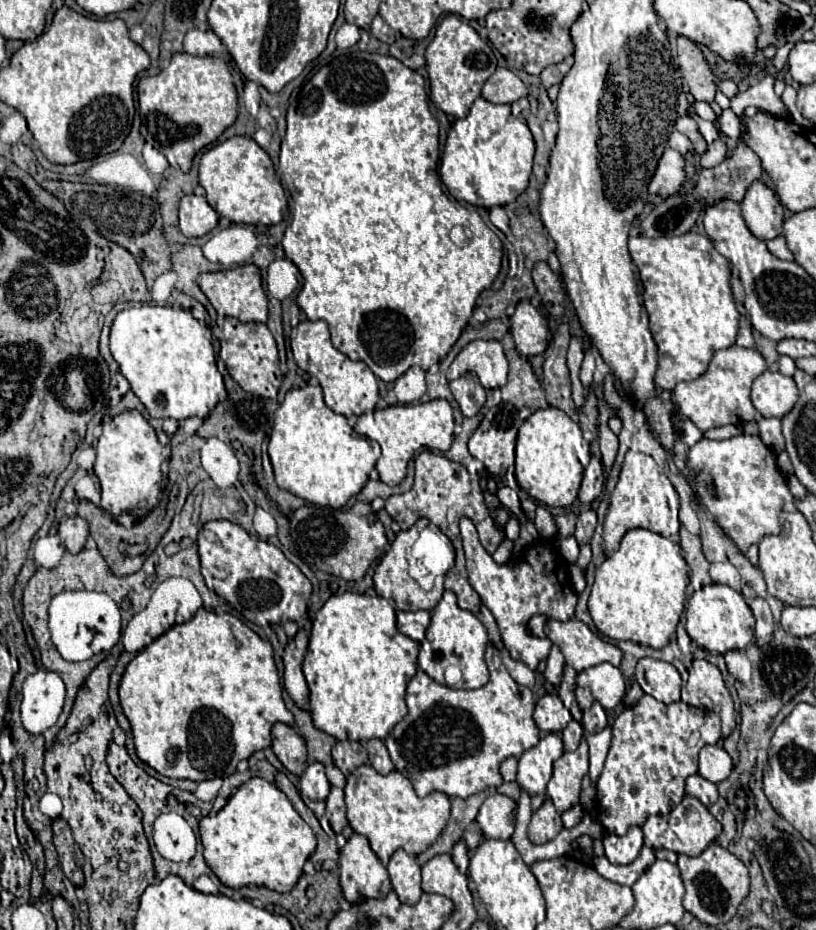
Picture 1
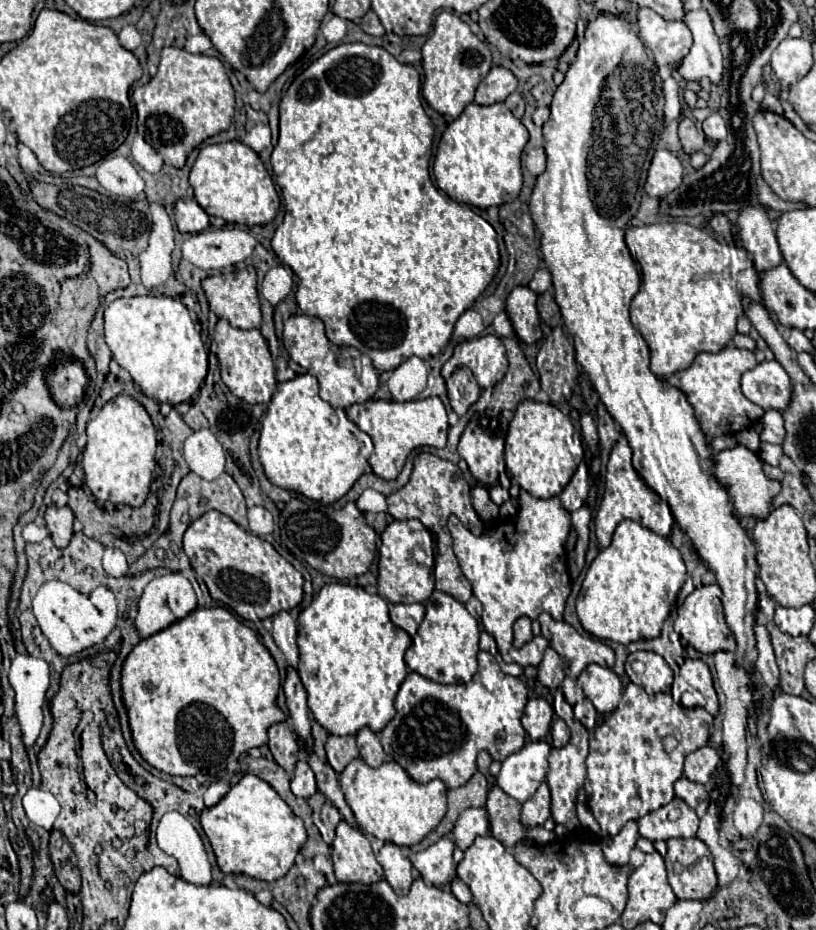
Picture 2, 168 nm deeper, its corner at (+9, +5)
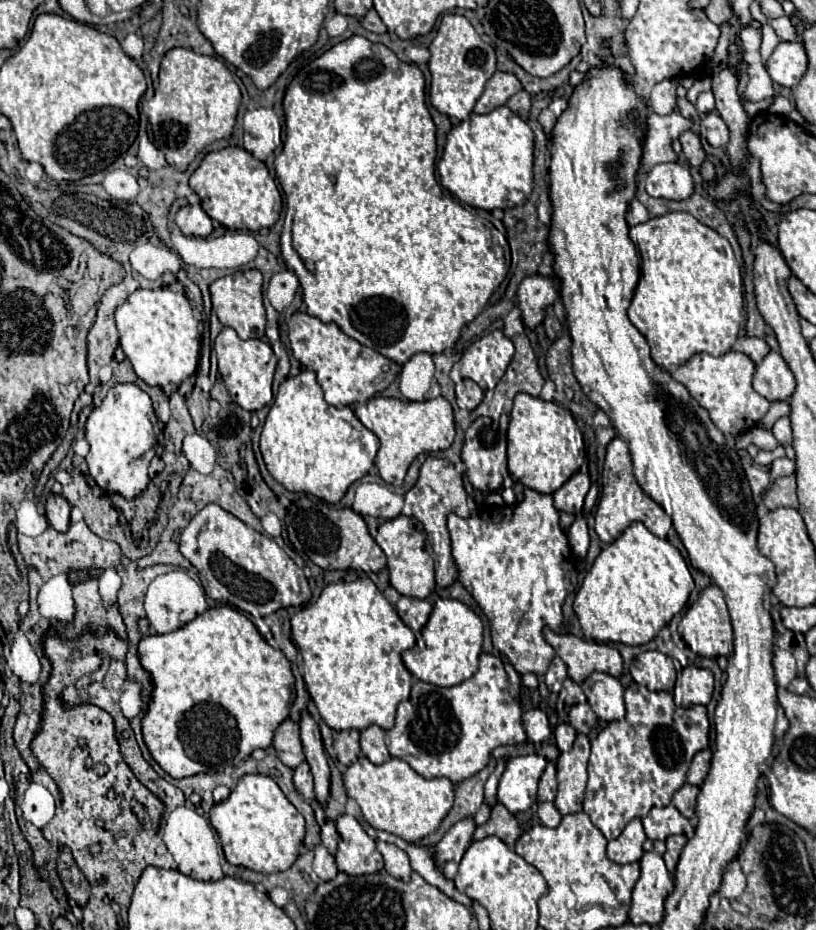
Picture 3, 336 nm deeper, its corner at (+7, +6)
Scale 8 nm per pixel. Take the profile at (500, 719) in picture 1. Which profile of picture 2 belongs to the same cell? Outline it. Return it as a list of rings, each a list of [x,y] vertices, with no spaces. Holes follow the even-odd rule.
[[[488,651],[478,653],[478,671],[466,685],[442,685],[434,683],[418,673],[408,673],[400,685],[396,697],[396,717],[378,733],[384,751],[416,781],[428,783],[432,779],[442,779],[448,789],[464,785],[476,773],[476,757],[480,751],[488,751],[492,759],[504,761],[510,753],[524,747],[528,733],[524,731],[520,717],[528,701],[526,685],[512,675],[500,671],[496,659]]]

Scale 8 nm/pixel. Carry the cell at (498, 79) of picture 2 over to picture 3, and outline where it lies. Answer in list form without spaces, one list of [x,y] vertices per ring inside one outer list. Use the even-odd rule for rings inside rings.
[[[494,72],[494,76],[488,80],[484,94],[474,106],[476,114],[488,114],[498,106],[504,106],[518,90],[522,90],[520,80],[510,72]]]

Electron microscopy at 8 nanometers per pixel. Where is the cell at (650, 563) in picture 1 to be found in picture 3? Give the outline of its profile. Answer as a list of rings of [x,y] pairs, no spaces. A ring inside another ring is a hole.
[[[632,522],[622,532],[622,536],[608,544],[594,560],[580,590],[576,592],[574,612],[580,620],[582,634],[586,638],[592,638],[596,642],[620,642],[630,646],[642,646],[648,644],[660,632],[660,628],[666,626],[686,606],[692,588],[694,580],[678,548],[674,548],[668,540],[654,536],[642,522]]]

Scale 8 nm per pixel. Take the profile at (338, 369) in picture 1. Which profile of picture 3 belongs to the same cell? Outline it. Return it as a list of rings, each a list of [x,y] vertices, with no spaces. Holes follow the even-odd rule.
[[[296,312],[290,318],[288,338],[290,338],[290,348],[292,348],[294,358],[298,362],[302,362],[306,368],[316,372],[318,384],[324,390],[324,400],[336,408],[344,408],[354,402],[360,402],[360,404],[368,402],[374,394],[382,392],[400,372],[398,364],[394,364],[380,352],[376,352],[368,346],[362,346],[354,338],[346,336],[338,328],[338,324],[334,324],[334,322],[324,324],[318,318],[304,314],[304,312]],[[384,364],[388,364],[392,372],[386,376],[386,380],[380,382],[378,376],[380,376]]]

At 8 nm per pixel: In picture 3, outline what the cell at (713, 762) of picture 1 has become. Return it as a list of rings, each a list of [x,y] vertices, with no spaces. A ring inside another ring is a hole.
[[[702,750],[694,756],[692,760],[692,766],[688,770],[688,782],[694,784],[694,786],[700,786],[710,770],[710,758],[712,758],[712,752],[710,750]]]

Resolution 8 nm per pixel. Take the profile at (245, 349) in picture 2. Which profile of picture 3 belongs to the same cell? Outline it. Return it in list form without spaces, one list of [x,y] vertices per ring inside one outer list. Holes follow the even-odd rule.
[[[222,328],[214,342],[214,352],[218,356],[218,370],[226,390],[240,408],[256,412],[272,400],[272,376],[278,360],[264,338],[242,340],[232,328]]]

